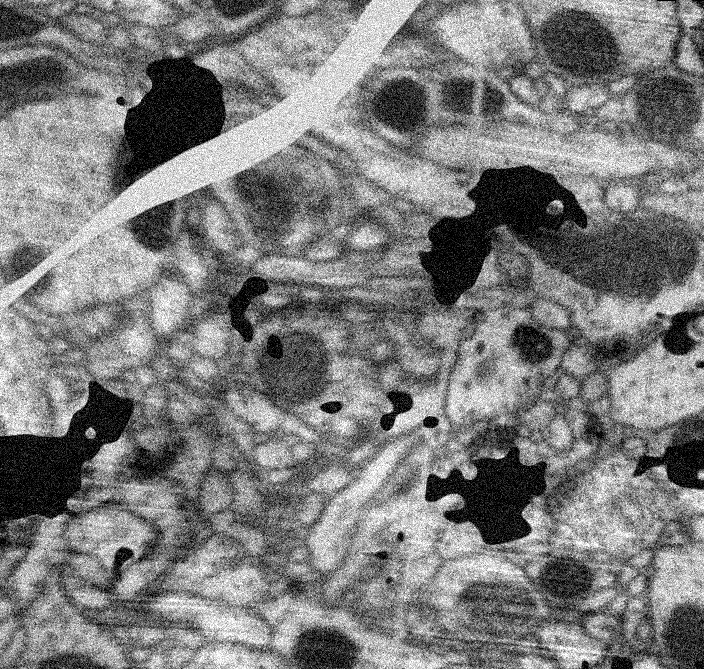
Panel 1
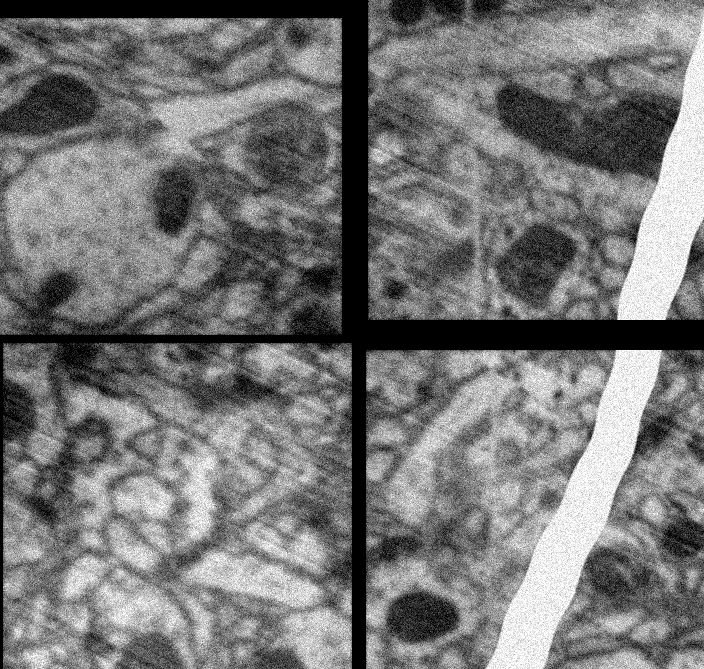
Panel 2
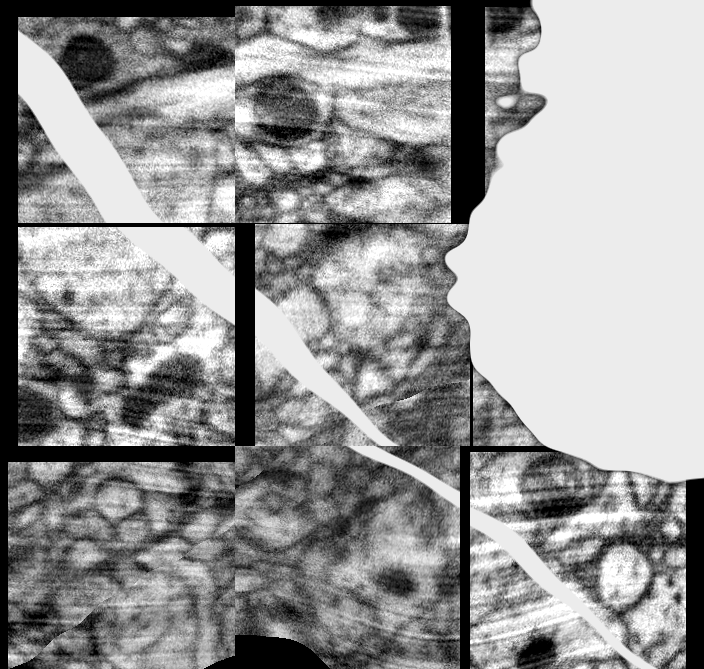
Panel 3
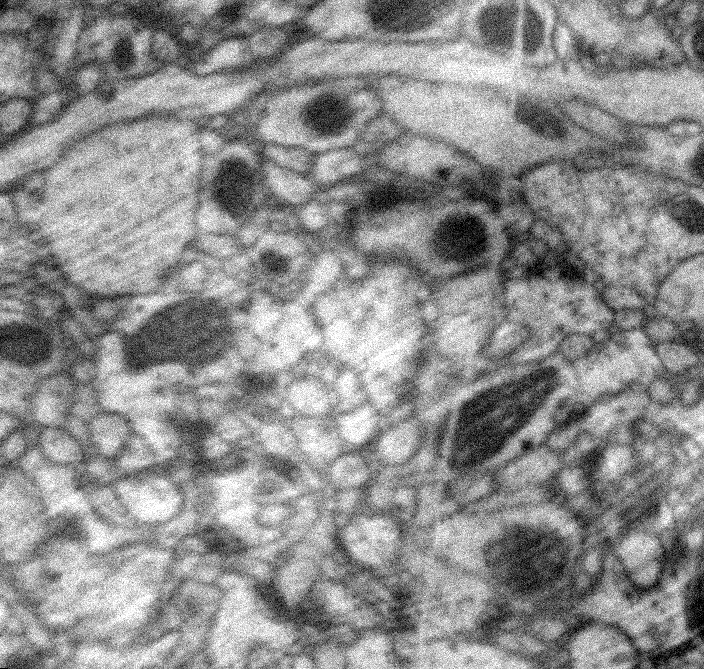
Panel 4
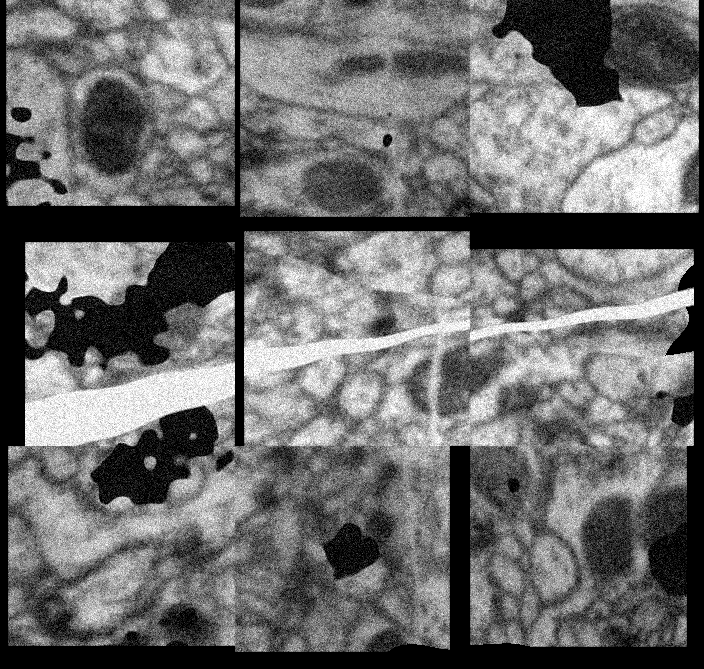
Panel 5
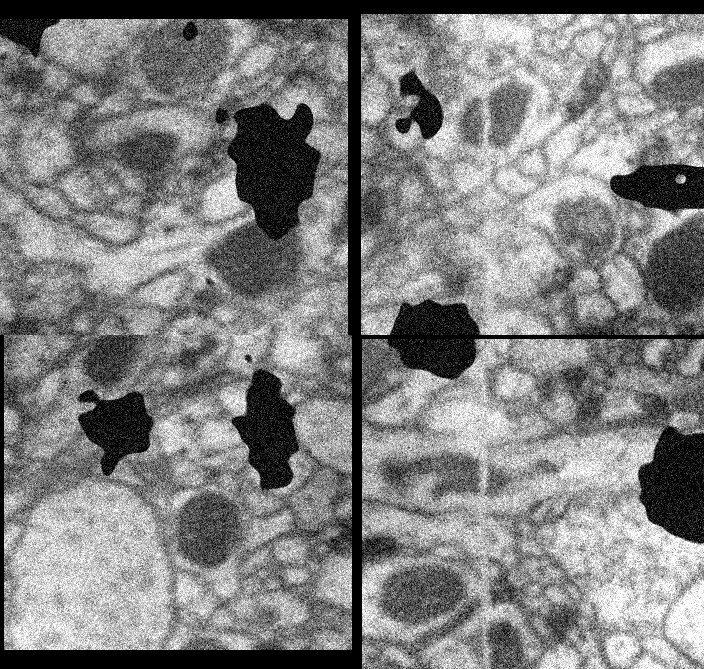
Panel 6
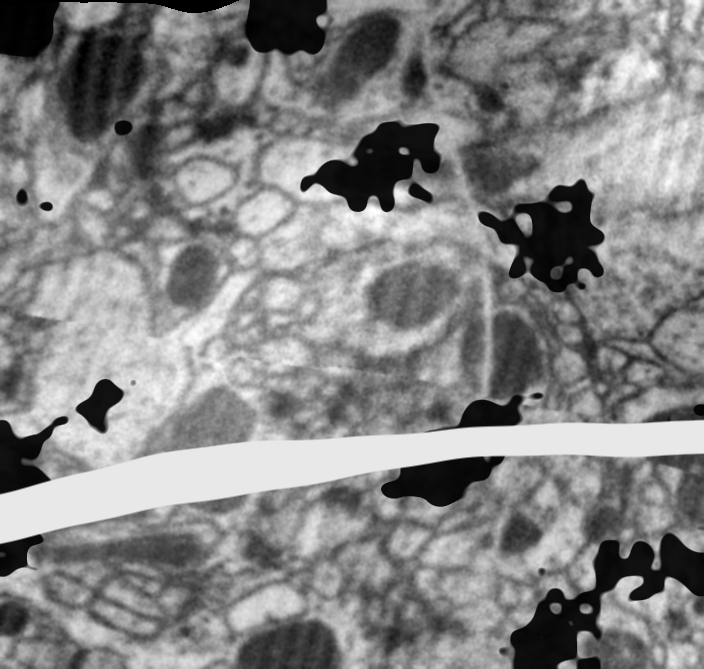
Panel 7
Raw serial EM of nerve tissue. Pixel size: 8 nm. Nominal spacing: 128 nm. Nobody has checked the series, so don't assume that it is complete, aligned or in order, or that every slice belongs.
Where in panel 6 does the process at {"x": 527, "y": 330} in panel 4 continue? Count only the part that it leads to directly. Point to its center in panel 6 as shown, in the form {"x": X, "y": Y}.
{"x": 564, "y": 663}

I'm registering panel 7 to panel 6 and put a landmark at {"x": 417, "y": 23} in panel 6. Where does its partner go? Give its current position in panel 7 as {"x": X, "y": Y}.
{"x": 455, "y": 406}

